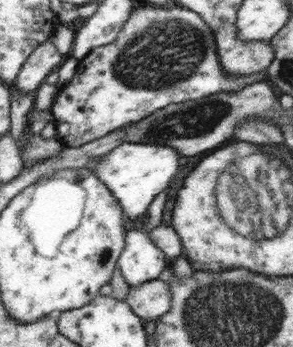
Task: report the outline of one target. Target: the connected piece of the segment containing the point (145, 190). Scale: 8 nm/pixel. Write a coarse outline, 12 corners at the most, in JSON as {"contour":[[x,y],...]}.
{"contour":[[125,142],[90,166],[140,218],[178,174],[173,146]]}

